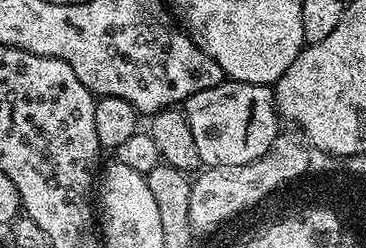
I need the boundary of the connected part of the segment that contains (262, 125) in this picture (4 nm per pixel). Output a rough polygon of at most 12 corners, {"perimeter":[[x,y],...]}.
{"perimeter":[[224,79],[185,101],[200,165],[245,166],[281,131],[275,93]]}

